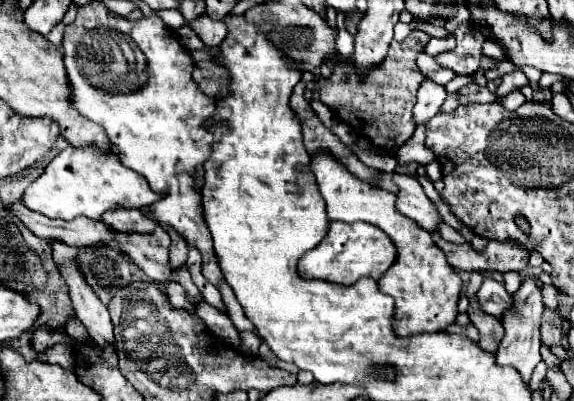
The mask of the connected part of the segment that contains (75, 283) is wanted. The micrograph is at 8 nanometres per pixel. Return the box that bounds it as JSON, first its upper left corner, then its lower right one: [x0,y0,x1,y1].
[50,240,116,348]

